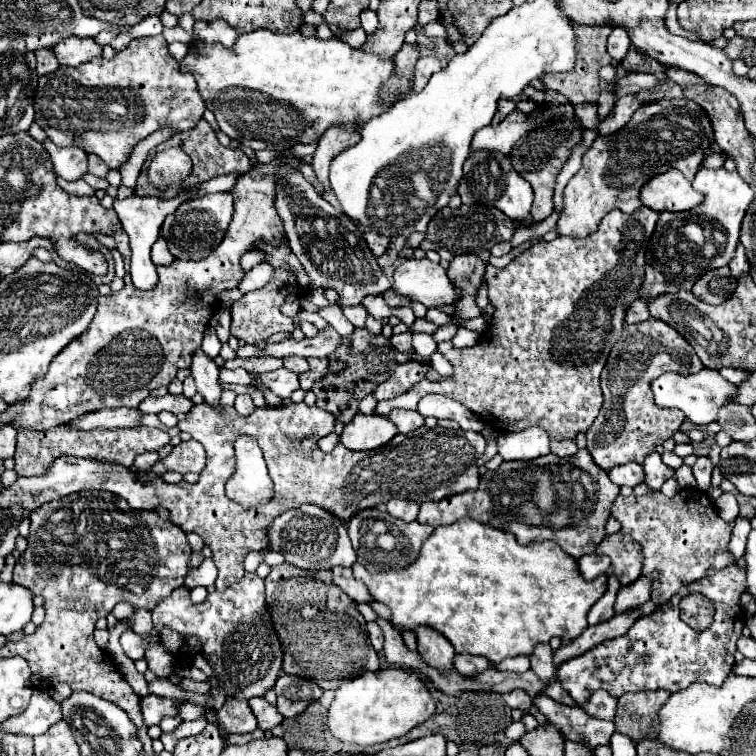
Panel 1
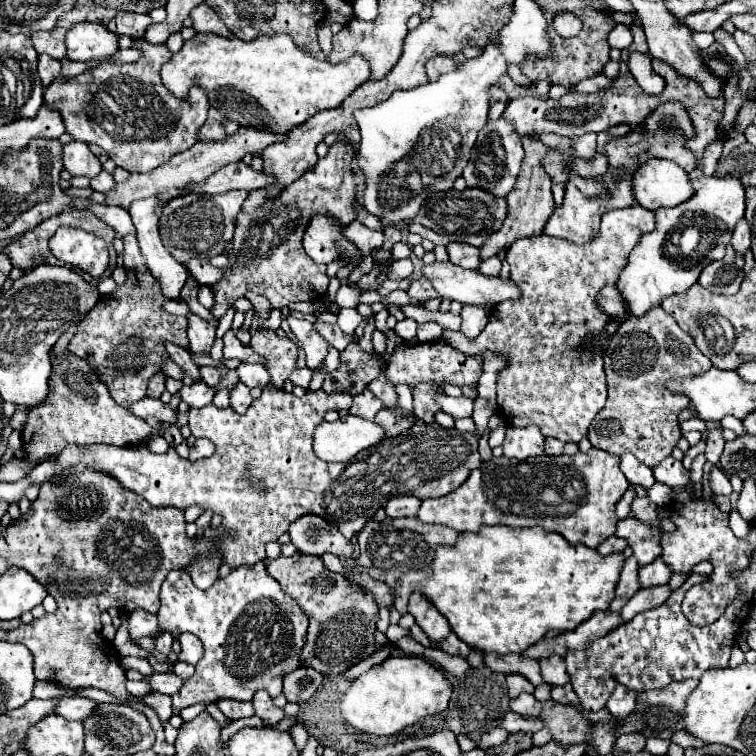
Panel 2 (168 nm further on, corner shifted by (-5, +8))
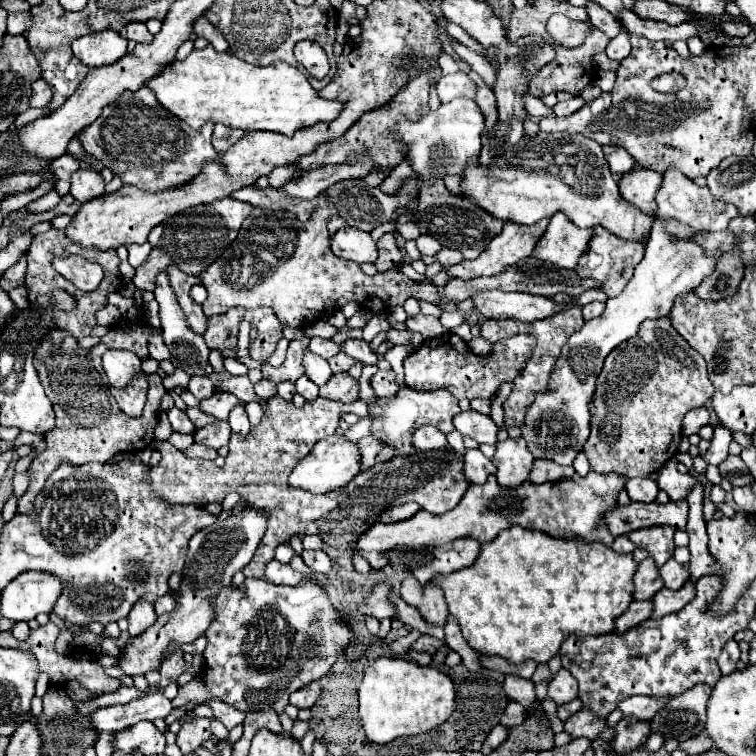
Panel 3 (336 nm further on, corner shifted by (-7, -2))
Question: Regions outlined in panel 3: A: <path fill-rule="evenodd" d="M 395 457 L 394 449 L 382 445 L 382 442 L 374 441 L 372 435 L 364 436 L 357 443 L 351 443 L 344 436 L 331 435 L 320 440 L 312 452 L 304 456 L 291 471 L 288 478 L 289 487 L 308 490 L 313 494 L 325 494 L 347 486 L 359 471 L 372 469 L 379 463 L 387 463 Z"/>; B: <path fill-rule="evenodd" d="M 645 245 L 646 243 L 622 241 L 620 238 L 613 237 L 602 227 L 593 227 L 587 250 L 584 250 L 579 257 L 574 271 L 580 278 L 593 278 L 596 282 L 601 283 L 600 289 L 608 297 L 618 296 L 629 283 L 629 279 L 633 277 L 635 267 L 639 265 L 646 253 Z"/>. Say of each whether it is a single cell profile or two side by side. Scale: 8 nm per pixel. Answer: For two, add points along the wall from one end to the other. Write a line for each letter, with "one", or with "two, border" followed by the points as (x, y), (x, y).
A: two, border (356, 443), (358, 457), (360, 470)
B: one

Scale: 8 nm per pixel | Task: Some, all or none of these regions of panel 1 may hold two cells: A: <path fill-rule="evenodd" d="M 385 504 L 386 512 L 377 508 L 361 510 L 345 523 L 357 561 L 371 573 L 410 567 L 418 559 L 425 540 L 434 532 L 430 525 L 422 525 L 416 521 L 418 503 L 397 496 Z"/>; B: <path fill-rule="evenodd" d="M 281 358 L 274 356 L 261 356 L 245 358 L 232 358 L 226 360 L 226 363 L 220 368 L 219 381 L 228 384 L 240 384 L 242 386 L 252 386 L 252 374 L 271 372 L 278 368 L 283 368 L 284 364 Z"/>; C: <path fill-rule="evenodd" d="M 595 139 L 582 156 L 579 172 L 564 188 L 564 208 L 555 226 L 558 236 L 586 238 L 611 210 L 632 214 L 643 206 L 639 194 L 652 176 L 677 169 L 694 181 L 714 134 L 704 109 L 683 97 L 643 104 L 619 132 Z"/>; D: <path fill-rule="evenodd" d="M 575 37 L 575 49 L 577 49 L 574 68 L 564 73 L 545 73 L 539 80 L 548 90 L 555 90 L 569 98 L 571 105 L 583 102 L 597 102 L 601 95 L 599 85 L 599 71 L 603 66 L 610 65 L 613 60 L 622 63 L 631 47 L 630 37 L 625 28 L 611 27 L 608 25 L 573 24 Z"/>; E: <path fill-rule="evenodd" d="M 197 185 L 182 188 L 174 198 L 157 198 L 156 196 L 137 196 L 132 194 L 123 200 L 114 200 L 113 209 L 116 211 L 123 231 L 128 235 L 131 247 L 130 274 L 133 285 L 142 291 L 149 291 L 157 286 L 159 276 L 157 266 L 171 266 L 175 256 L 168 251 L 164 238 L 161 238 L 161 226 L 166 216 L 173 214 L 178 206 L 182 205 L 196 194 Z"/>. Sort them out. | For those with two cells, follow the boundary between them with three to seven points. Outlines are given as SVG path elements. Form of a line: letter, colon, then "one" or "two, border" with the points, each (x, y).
A: two, border (386, 510), (394, 517), (410, 522), (415, 521)
B: two, border (223, 367), (228, 369), (243, 367), (251, 374)
C: one
D: two, border (613, 27), (606, 41), (606, 51), (613, 58)
E: two, border (160, 236), (150, 249), (151, 261), (156, 266)

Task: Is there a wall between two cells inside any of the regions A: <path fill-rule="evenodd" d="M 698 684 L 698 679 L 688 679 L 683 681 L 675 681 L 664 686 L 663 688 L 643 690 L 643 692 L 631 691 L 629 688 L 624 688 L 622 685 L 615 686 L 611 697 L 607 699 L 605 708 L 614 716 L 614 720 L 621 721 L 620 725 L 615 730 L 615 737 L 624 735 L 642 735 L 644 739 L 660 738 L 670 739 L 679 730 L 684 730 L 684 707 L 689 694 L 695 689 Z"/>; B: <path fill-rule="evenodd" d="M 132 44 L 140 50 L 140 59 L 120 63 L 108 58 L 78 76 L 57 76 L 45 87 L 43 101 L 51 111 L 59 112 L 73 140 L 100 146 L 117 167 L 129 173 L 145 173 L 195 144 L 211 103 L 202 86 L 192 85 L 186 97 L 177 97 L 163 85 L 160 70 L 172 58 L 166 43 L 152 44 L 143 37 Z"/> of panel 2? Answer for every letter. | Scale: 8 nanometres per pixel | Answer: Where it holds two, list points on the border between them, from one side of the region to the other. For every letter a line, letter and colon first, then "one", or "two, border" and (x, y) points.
A: two, border (637, 692), (634, 707), (622, 721)
B: one

